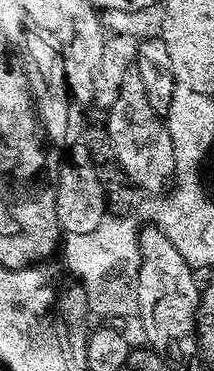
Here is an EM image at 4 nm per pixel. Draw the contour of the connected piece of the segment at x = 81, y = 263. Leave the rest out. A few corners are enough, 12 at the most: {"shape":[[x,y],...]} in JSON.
{"shape":[[103,222],[60,244],[91,313],[136,308],[136,228]]}

